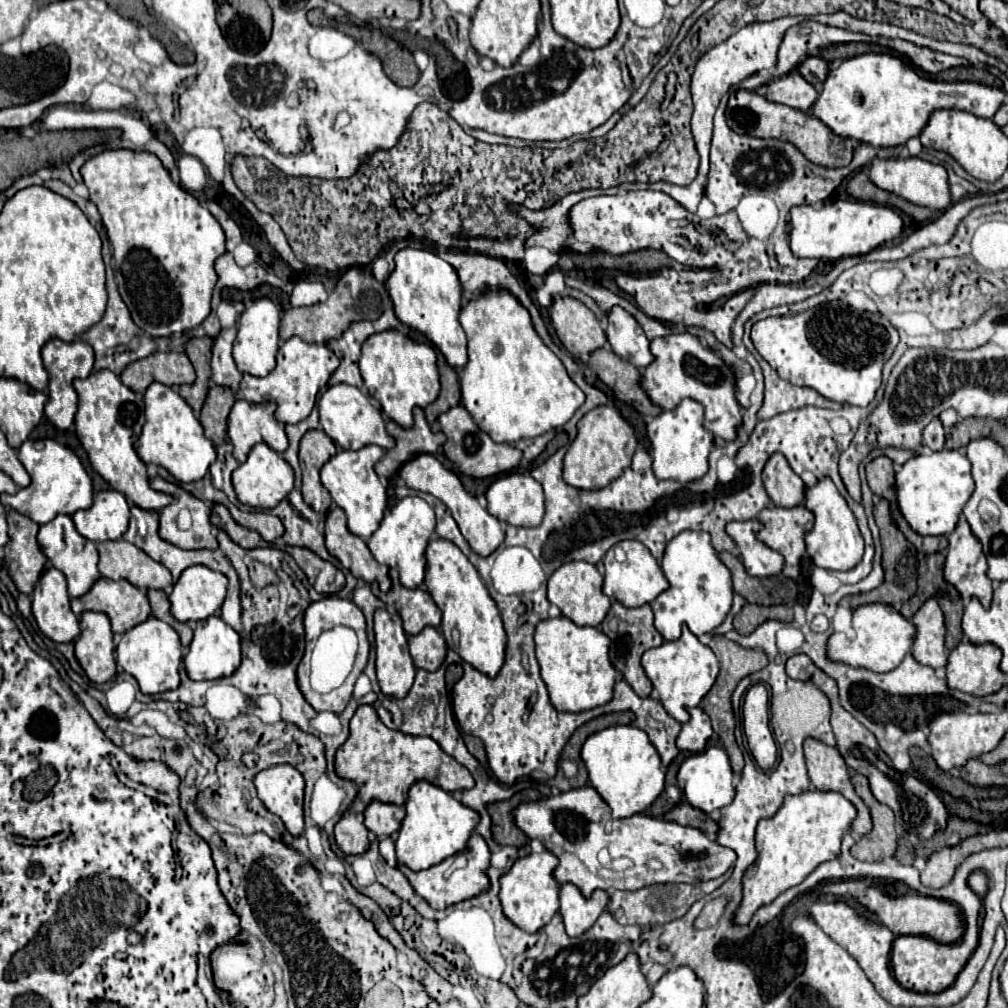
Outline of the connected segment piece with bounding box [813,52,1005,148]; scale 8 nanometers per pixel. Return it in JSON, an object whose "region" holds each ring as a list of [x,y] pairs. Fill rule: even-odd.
{"region":[[[871,52],[871,54],[861,54],[861,56],[853,56],[849,60],[843,60],[839,66],[833,66],[829,70],[829,76],[823,84],[823,90],[813,106],[813,116],[823,120],[835,134],[839,134],[843,138],[853,138],[853,140],[859,140],[859,142],[865,142],[865,144],[871,144],[877,148],[891,148],[891,146],[901,146],[909,138],[919,136],[921,130],[927,126],[929,116],[935,110],[957,108],[957,110],[967,110],[975,116],[993,118],[995,112],[999,110],[999,106],[1003,104],[1004,96],[1004,91],[1001,88],[977,84],[977,82],[931,80],[931,78],[919,76],[919,72],[899,56]],[[857,94],[865,96],[863,104],[855,104],[853,98]]]}

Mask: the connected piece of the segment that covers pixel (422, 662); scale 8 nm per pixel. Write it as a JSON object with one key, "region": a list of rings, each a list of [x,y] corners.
{"region":[[[427,626],[419,634],[409,636],[409,650],[417,668],[433,672],[443,664],[447,644],[441,630]]]}

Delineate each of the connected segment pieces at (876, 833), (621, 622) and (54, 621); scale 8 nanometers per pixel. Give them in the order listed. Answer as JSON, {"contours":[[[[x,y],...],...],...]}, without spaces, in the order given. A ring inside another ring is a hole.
{"contours":[[[[853,774],[851,782],[855,786],[855,792],[861,796],[861,800],[871,810],[871,818],[873,818],[873,830],[865,834],[859,842],[855,842],[855,846],[851,848],[851,854],[857,860],[865,860],[865,862],[877,862],[883,858],[891,858],[897,848],[893,810],[875,800],[875,796],[869,790],[867,778],[863,778],[861,774]]],[[[613,602],[611,610],[607,612],[607,616],[605,616],[603,624],[601,624],[601,630],[611,638],[609,656],[611,656],[613,666],[625,676],[625,680],[631,684],[631,688],[641,698],[649,696],[653,686],[651,686],[651,680],[645,676],[645,670],[641,666],[641,656],[649,648],[655,648],[655,646],[663,644],[663,636],[653,626],[653,610],[651,610],[651,606],[645,604],[645,606],[639,606],[639,608],[627,608],[621,602]]],[[[49,568],[39,578],[33,600],[33,616],[41,632],[53,642],[73,642],[81,632],[77,616],[71,612],[65,576]]]]}

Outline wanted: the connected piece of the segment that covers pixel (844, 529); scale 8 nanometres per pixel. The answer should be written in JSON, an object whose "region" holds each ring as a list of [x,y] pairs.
{"region":[[[829,478],[819,480],[813,488],[807,488],[805,506],[815,514],[815,526],[805,536],[807,552],[815,566],[825,570],[851,570],[863,558],[863,536],[857,528],[857,520],[849,510],[845,498],[839,494]]]}

